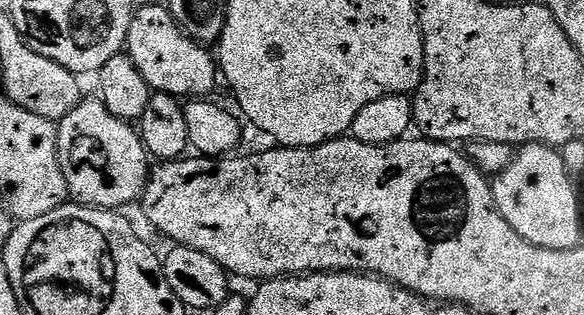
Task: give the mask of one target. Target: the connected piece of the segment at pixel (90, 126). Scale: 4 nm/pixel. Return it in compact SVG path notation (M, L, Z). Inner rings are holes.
M83 98L78 101L78 104L64 117L63 120L57 121L58 125L58 157L60 158L60 170L64 174L64 182L68 182L68 190L71 197L79 204L88 204L92 208L108 208L111 210L125 209L125 204L137 205L141 201L142 194L146 190L146 181L152 171L152 160L148 155L146 148L142 144L142 138L139 129L133 123L121 120L113 116L111 112L103 106L101 99Z

